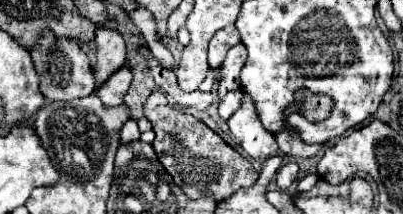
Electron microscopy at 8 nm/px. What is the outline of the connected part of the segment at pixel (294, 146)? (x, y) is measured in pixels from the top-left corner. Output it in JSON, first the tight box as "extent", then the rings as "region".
{"extent":[275,127,321,158],"region":[[[289,127],[283,129],[283,131],[277,131],[275,133],[275,141],[279,143],[279,149],[281,153],[287,153],[287,155],[293,155],[293,157],[308,158],[317,155],[321,151],[321,145],[307,145],[299,139],[297,133],[293,133]]]}

